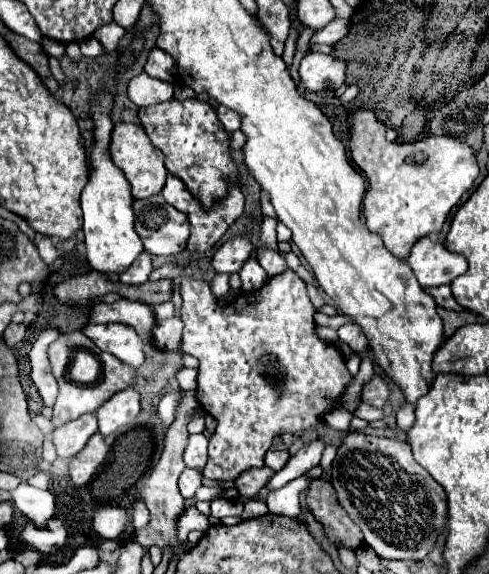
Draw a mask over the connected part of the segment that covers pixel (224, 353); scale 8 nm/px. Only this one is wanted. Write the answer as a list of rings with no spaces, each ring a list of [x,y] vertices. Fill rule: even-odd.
[[[294,270],[268,278],[258,292],[242,292],[232,304],[220,304],[210,292],[208,282],[184,278],[182,282],[182,348],[200,360],[196,400],[218,422],[210,438],[210,456],[202,474],[210,480],[232,482],[240,472],[264,466],[264,454],[278,434],[296,434],[324,426],[324,416],[342,400],[344,390],[354,382],[346,368],[340,348],[316,336],[312,322],[314,306],[308,298],[304,280]]]

